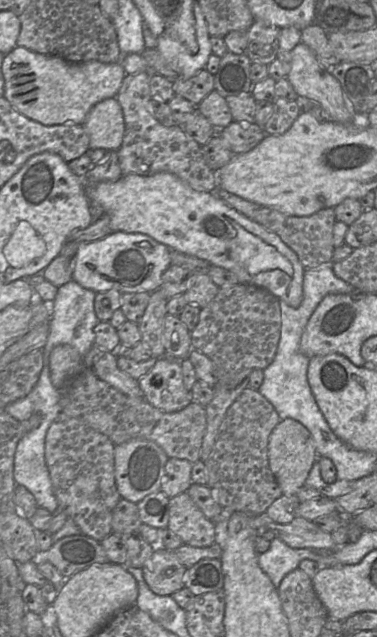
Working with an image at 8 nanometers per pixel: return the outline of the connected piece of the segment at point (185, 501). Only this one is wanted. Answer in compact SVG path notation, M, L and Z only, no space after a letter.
M187 492L169 498L168 529L192 547L215 543L215 523L208 519Z

